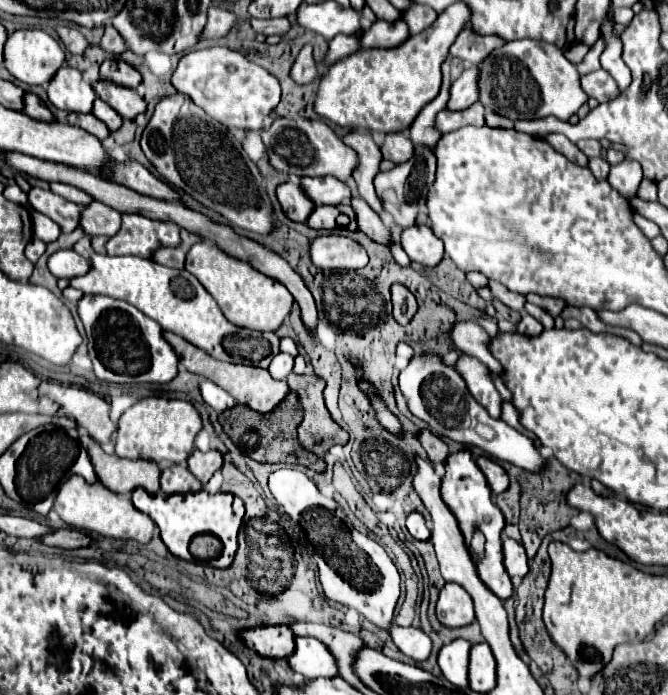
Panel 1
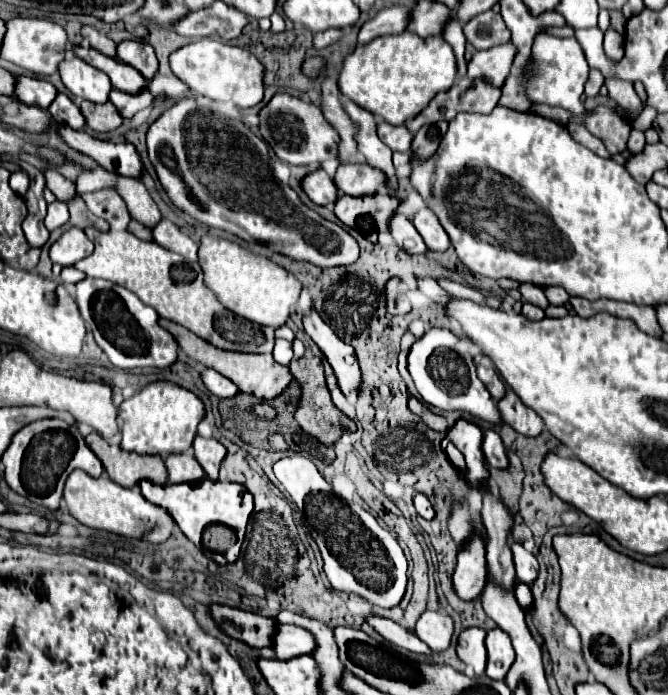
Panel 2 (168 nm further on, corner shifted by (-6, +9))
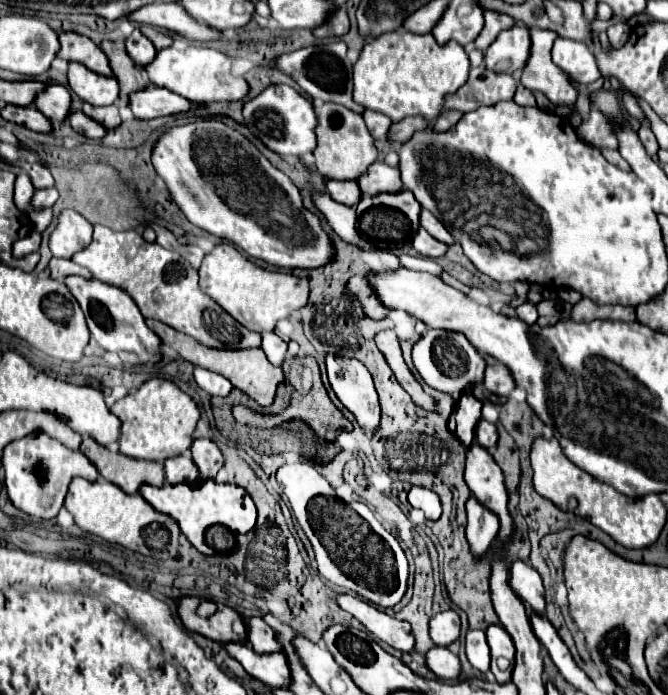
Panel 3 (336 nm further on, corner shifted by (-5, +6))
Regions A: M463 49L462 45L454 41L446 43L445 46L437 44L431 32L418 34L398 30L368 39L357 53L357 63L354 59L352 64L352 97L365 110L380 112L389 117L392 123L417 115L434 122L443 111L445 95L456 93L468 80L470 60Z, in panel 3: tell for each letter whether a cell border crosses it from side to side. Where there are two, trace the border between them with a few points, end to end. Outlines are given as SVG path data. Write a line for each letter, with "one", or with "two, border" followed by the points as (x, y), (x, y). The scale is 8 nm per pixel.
A: one

